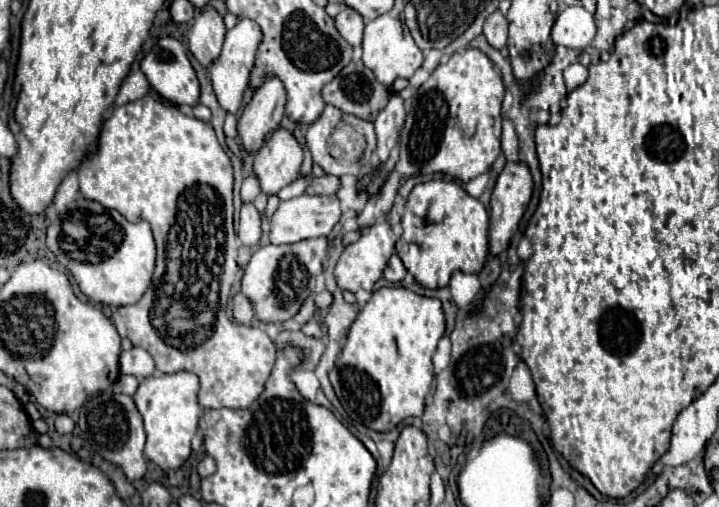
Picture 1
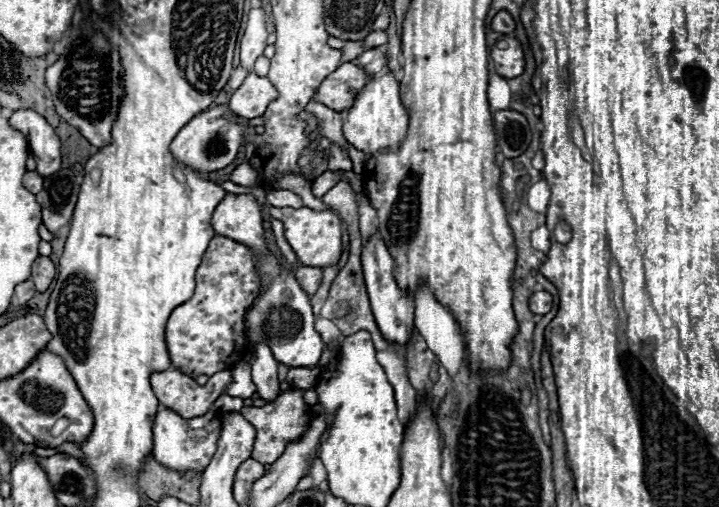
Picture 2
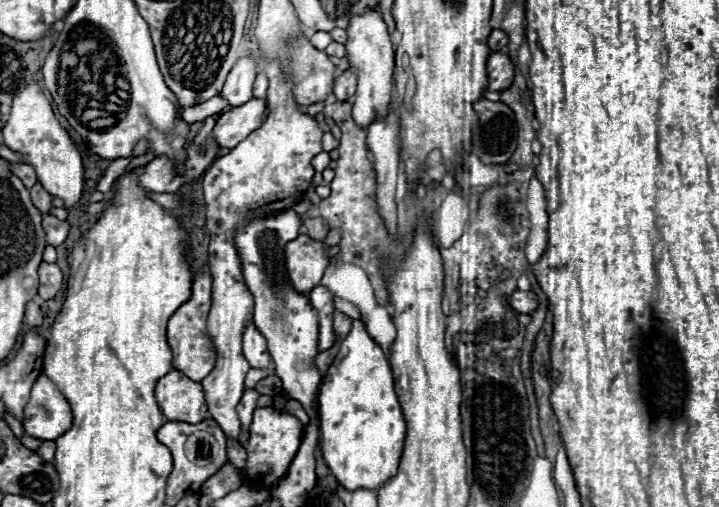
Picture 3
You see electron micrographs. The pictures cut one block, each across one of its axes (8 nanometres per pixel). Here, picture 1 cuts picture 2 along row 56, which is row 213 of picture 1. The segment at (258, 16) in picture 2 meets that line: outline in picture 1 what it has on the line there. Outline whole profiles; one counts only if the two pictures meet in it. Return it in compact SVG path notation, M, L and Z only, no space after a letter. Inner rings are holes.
M244 204L242 212L240 212L240 226L238 226L238 238L242 242L242 246L252 248L258 244L260 240L260 214L256 212L254 204Z

